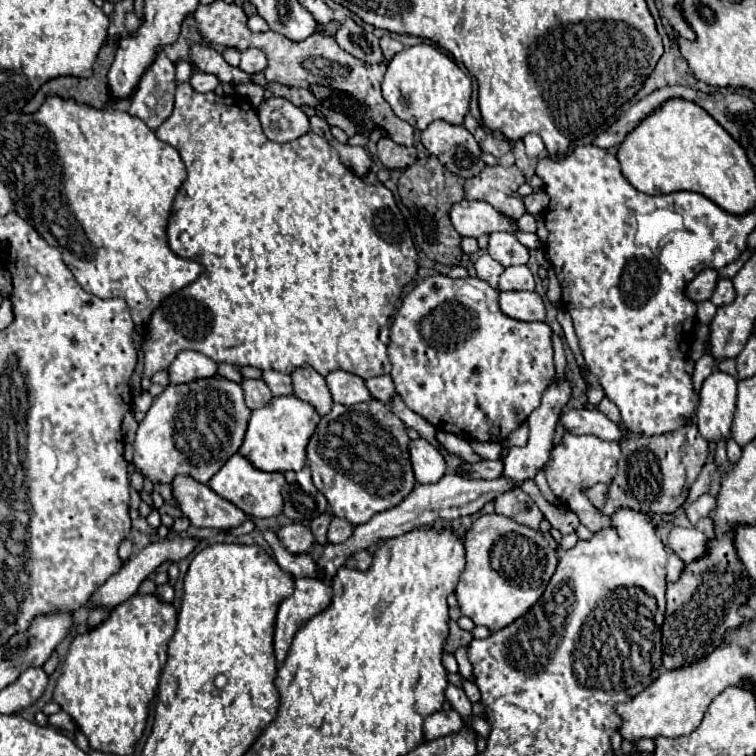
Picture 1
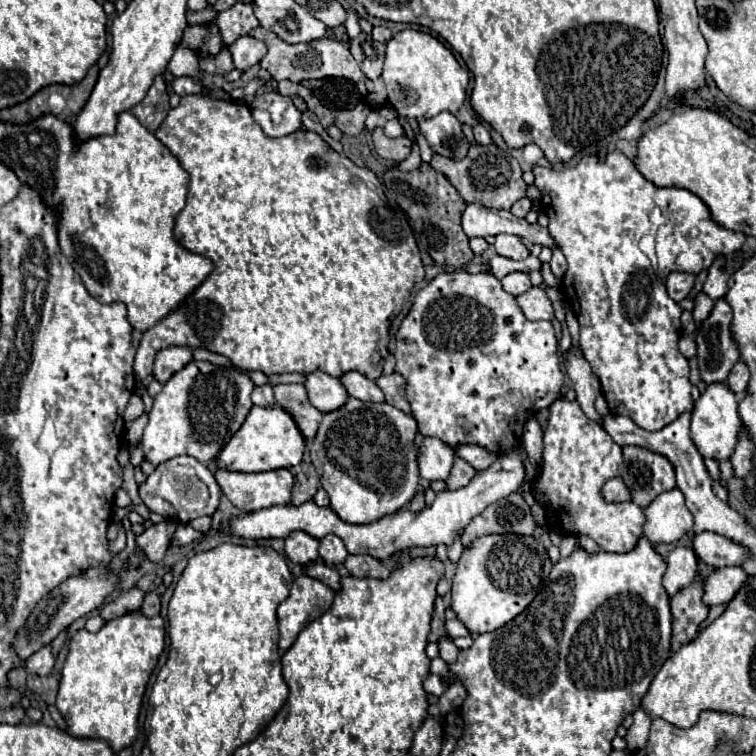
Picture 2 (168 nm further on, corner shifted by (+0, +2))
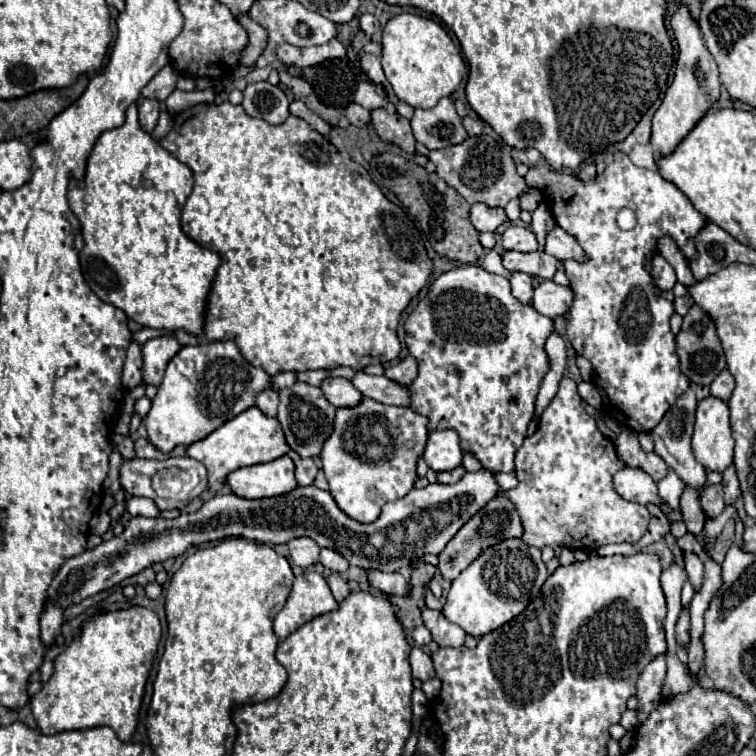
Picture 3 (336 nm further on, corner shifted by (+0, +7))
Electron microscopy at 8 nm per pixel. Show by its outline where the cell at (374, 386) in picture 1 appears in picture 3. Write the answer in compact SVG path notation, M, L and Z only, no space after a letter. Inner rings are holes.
M406 356L404 360L400 360L398 364L390 366L386 370L386 376L398 384L406 384L410 386L412 380L418 376L418 362L414 356Z

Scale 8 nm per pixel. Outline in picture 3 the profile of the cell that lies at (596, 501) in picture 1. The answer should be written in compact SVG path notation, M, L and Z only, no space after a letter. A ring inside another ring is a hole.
M624 466L614 474L616 492L630 502L638 504L656 504L664 514L670 514L670 508L658 496L658 486L652 476L648 476L642 468Z

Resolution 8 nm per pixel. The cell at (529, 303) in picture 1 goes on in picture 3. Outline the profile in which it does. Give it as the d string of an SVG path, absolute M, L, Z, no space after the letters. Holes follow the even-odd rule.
M542 280L534 288L534 310L544 316L564 316L574 302L574 292L568 286L558 286L552 280Z

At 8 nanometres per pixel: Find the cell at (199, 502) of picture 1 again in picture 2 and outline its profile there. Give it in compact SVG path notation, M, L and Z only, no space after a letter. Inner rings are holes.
M184 455L184 457L174 457L174 459L166 461L166 463L158 465L156 471L140 487L140 497L142 497L142 501L144 501L144 505L148 509L156 511L164 519L190 523L192 519L204 517L204 515L212 515L218 509L218 505L220 505L220 487L218 487L216 479L214 479L212 469L204 467L198 459ZM200 485L204 485L208 489L208 497L200 495L202 493Z

